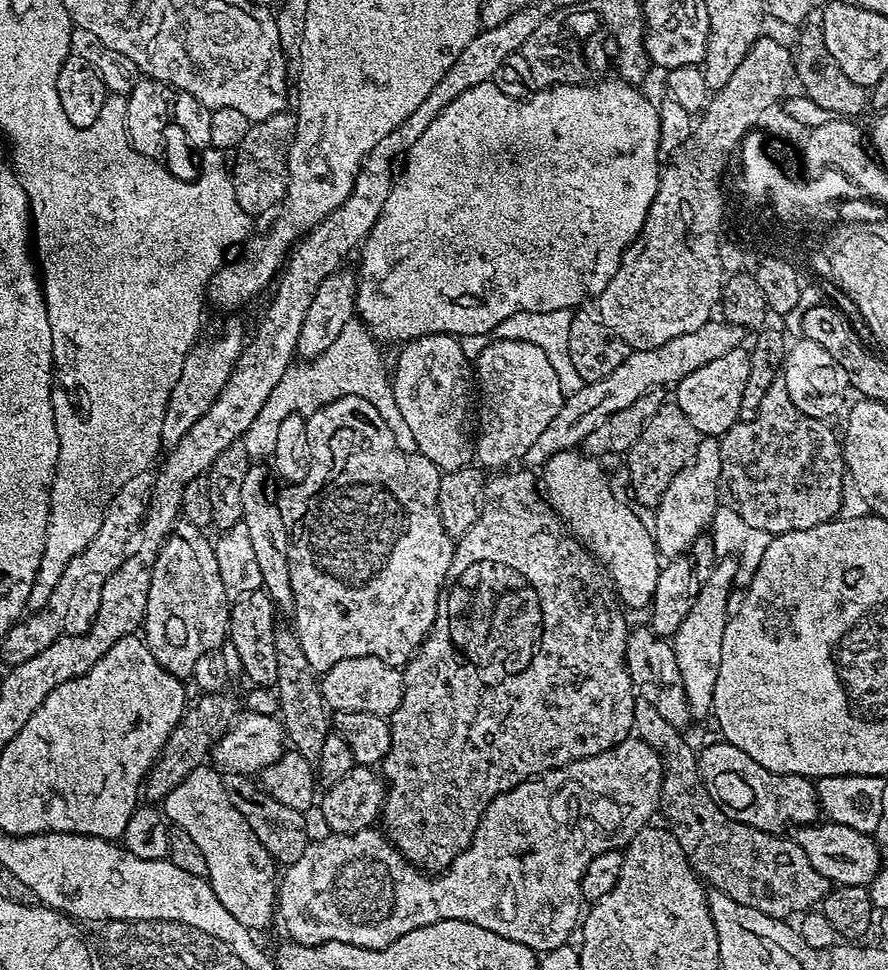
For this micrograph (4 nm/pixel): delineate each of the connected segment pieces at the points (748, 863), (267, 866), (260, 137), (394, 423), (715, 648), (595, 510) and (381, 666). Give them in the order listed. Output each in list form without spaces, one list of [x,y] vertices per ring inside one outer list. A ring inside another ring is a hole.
[[[637,699],[634,707],[635,735],[664,757],[666,771],[659,811],[662,816],[664,812],[668,831],[678,838],[678,846],[682,846],[693,872],[701,881],[734,898],[734,902],[762,910],[767,916],[792,918],[795,912],[804,914],[815,909],[828,895],[830,881],[810,866],[810,858],[806,858],[802,846],[798,846],[795,839],[783,840],[783,835],[751,828],[722,814],[718,802],[710,798],[706,782],[702,782],[697,753],[680,737],[681,729],[666,722],[666,718],[658,714],[654,702]]]
[[[201,766],[190,770],[175,790],[162,802],[162,811],[175,827],[186,830],[202,849],[208,867],[208,885],[218,894],[218,902],[250,930],[264,928],[278,912],[278,865],[258,842],[258,834],[238,814],[230,794],[226,792],[223,775],[215,767]]]
[[[285,110],[265,120],[255,121],[246,138],[235,148],[236,164],[234,160],[230,168],[234,194],[238,198],[238,206],[242,206],[248,216],[259,218],[263,212],[270,211],[272,207],[275,209],[283,201],[288,192],[288,155],[295,133],[295,115]]]
[[[353,323],[342,334],[338,334],[338,342],[330,346],[318,358],[307,362],[293,363],[291,368],[282,374],[282,382],[274,386],[270,398],[266,398],[266,406],[262,406],[258,418],[250,422],[250,430],[246,430],[243,442],[246,454],[253,458],[271,457],[274,442],[278,438],[278,426],[286,422],[286,418],[297,414],[311,414],[324,408],[343,396],[366,398],[382,414],[386,426],[392,428],[398,446],[407,452],[416,451],[414,434],[410,434],[410,426],[406,426],[406,418],[402,418],[402,410],[398,410],[398,402],[392,393],[390,368],[384,365],[384,356],[380,353],[381,345],[363,323]]]
[[[724,558],[712,569],[710,578],[698,590],[690,614],[686,614],[682,626],[678,626],[670,643],[674,658],[678,658],[678,669],[682,676],[682,685],[688,699],[689,710],[693,717],[708,716],[712,711],[712,695],[718,682],[718,666],[722,666],[722,634],[730,615],[728,603],[732,600],[732,584],[737,583],[735,559]]]
[[[577,449],[559,452],[543,465],[542,490],[572,535],[603,565],[620,602],[630,610],[645,609],[651,603],[662,567],[655,537],[649,525],[647,528],[630,507],[616,498],[599,464],[595,457]]]
[[[363,656],[362,658],[346,658],[342,662],[334,662],[330,670],[326,670],[319,677],[321,694],[324,702],[332,712],[365,712],[391,717],[392,711],[402,702],[404,693],[404,677],[399,667],[380,660],[377,656]]]

